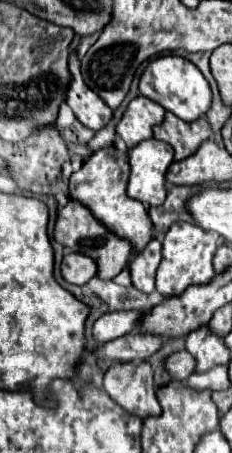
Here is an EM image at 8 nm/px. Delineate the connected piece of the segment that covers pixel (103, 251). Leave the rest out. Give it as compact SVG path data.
M70 199L58 211L54 239L70 251L80 251L80 253L92 257L98 265L100 279L114 279L130 263L130 257L132 257L132 245L126 239L120 239L116 233L106 231L106 227L102 223L98 223L98 219L88 211L88 207L84 207L82 203L78 203L74 199Z

